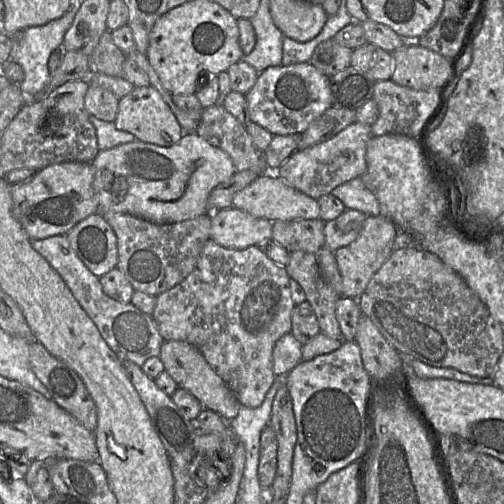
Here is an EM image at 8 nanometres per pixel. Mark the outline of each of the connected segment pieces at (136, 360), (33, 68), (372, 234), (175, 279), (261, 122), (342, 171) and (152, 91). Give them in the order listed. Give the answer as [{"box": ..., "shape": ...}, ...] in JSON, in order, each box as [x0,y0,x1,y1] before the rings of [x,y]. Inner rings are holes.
[{"box":[31,235,164,367],"shape":[[[66,235],[31,240],[31,246],[60,275],[80,306],[94,322],[102,338],[122,360],[141,367],[148,358],[159,356],[164,339],[152,316],[143,313],[131,303],[122,304],[107,296],[99,277],[95,276],[80,260],[71,248]]]},{"box":[10,2,77,98],"shape":[[[73,2],[60,18],[52,20],[44,25],[31,26],[22,31],[19,31],[12,36],[12,49],[10,59],[17,63],[23,70],[24,78],[20,82],[20,91],[28,98],[44,97],[46,87],[50,79],[48,71],[48,59],[52,51],[62,46],[63,38],[67,29],[71,26],[77,11],[77,3]]]},{"box":[334,215,396,299],"shape":[[[379,215],[365,219],[358,237],[334,252],[342,279],[340,296],[356,299],[360,297],[372,276],[395,249],[395,239],[396,232],[389,218]]]},{"box":[101,213,211,296],"shape":[[[101,213],[117,237],[119,269],[135,291],[151,296],[182,282],[195,268],[203,246],[211,238],[211,215],[176,223],[154,223],[125,213]]]},{"box":[245,63,332,135],"shape":[[[309,63],[265,69],[258,74],[245,99],[251,122],[272,135],[301,134],[314,119],[332,107],[329,77]]]},{"box":[269,122,371,200],"shape":[[[354,122],[324,142],[295,151],[278,169],[269,171],[275,171],[292,188],[317,200],[366,172],[366,148],[371,137],[371,126]]]},{"box":[113,85,183,147],"shape":[[[151,85],[135,87],[119,99],[118,110],[113,123],[118,130],[134,135],[136,140],[161,147],[171,147],[183,136],[183,131],[177,118],[164,102],[159,92]]]}]

